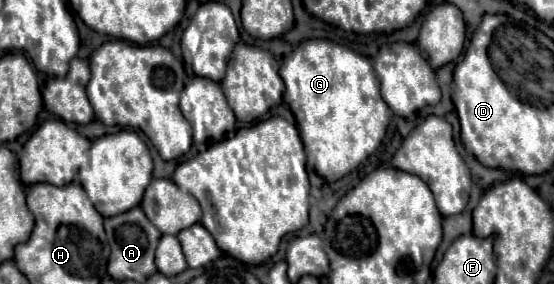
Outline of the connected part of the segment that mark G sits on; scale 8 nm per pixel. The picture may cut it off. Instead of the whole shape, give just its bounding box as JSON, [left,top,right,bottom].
[280,39,390,182]

